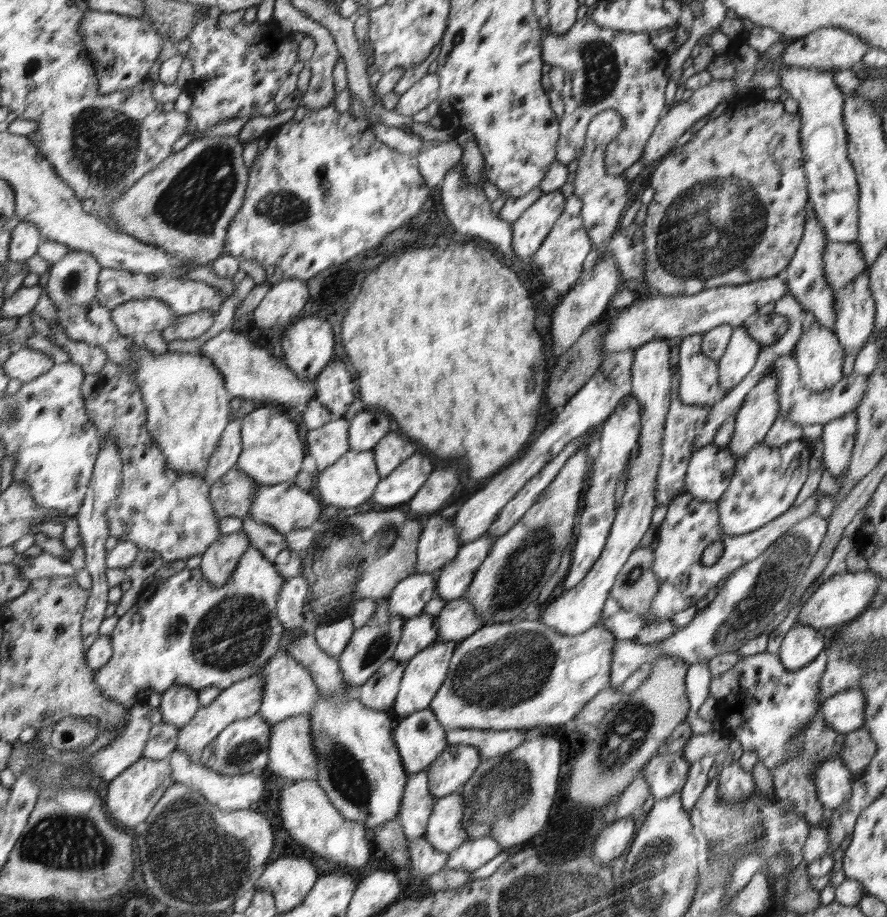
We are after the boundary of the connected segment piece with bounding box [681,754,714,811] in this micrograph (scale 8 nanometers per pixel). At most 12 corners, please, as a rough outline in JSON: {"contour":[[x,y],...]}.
{"contour":[[714,754],[691,763],[681,788],[688,811],[709,783]]}

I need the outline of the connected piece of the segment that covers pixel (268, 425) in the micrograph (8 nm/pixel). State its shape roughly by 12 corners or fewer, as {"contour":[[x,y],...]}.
{"contour":[[239,412],[240,470],[256,485],[293,481],[304,444],[296,424]]}

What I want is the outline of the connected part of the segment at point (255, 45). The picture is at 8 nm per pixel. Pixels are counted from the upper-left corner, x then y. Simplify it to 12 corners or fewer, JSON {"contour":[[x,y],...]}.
{"contour":[[205,8],[186,56],[186,134],[252,119],[302,60],[274,20],[220,29]]}

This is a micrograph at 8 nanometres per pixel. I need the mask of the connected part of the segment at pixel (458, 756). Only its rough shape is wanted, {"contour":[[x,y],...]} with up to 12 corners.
{"contour":[[448,745],[426,768],[439,799],[469,782],[481,761],[476,748]]}

